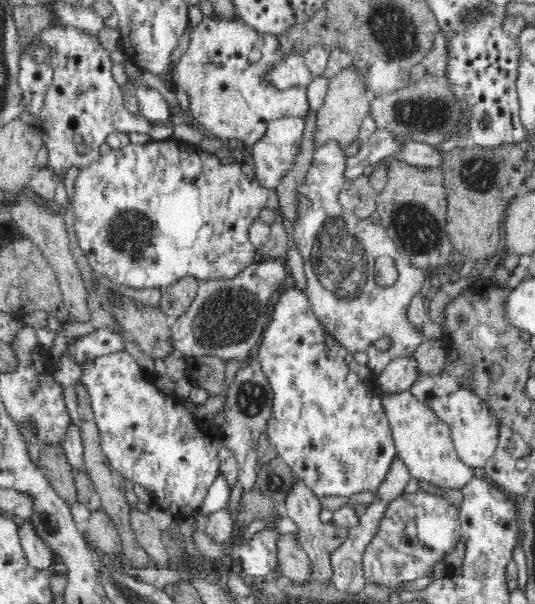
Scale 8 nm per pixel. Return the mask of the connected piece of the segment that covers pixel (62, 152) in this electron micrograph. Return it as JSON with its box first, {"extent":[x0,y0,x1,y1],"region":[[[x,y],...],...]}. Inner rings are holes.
{"extent":[22,25,175,184],"region":[[[71,25],[52,26],[37,32],[29,46],[22,51],[36,47],[49,49],[49,67],[53,72],[51,86],[47,89],[43,108],[37,122],[37,135],[49,154],[47,168],[55,183],[63,184],[71,168],[88,168],[99,160],[99,148],[112,132],[147,134],[151,141],[175,139],[174,119],[153,123],[142,115],[134,117],[125,109],[123,94],[112,74],[112,60],[109,53],[99,45],[93,34]],[[77,140],[83,140],[90,148],[87,154],[78,153]]]}

